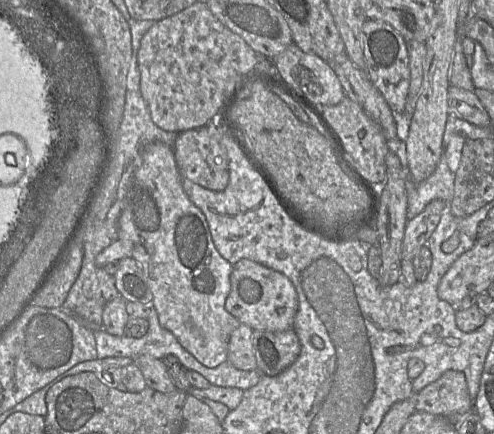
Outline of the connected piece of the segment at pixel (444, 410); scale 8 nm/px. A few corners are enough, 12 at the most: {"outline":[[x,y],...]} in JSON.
{"outline":[[448,370],[416,394],[416,411],[474,411],[464,373]]}

